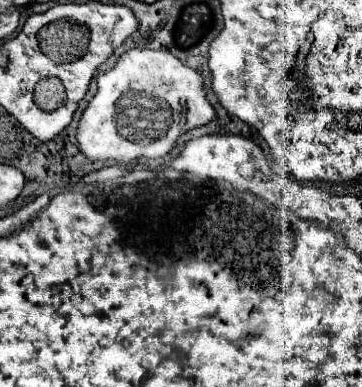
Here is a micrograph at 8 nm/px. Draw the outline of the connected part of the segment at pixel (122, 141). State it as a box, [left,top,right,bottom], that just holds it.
[76,49,216,171]

